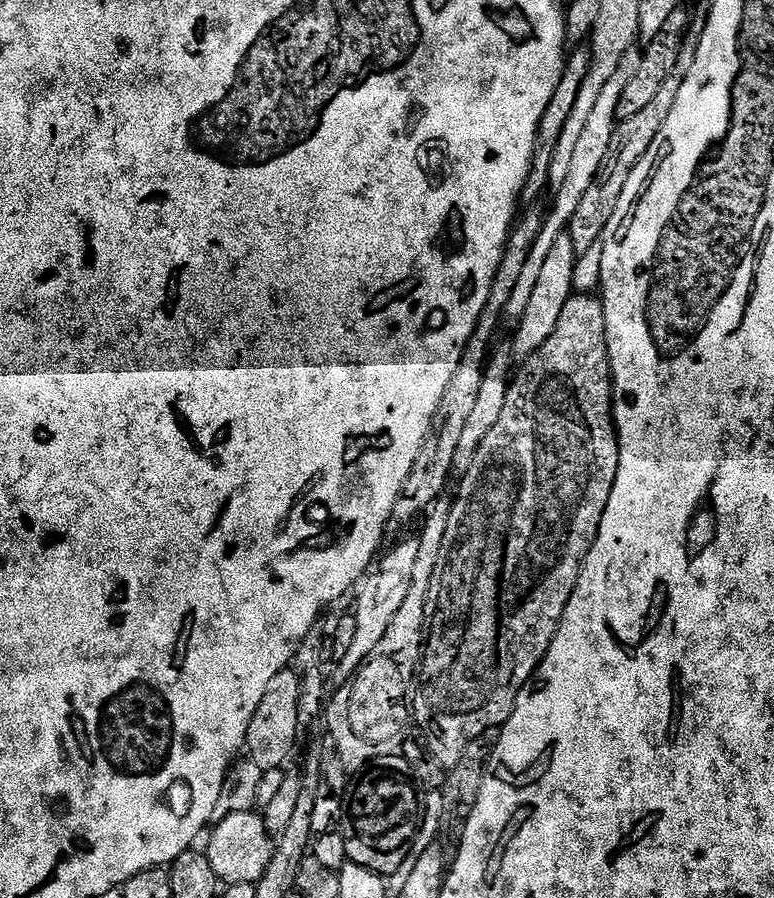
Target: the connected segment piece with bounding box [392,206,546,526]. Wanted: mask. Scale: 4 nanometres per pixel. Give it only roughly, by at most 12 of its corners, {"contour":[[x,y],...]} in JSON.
{"contour":[[545,209],[513,223],[490,298],[406,478],[392,524],[419,521],[445,495],[496,327]]}

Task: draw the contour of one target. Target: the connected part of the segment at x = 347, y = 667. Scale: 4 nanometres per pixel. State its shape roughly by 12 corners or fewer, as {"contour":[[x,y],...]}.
{"contour":[[419,539],[379,557],[359,585],[358,627],[337,681],[386,638],[410,590]]}

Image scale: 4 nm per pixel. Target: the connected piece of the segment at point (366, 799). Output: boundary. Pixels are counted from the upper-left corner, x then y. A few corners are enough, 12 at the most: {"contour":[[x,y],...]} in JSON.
{"contour":[[403,755],[351,777],[351,863],[390,877],[426,823]]}

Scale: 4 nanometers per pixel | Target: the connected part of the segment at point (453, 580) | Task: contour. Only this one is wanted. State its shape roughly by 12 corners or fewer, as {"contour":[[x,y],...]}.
{"contour":[[573,294],[459,477],[415,723],[504,725],[618,478]]}

